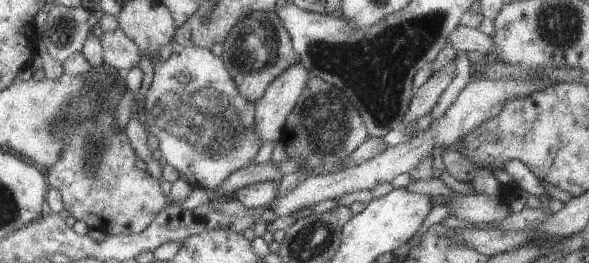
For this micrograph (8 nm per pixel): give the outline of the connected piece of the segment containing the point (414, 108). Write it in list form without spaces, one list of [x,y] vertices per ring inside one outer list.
[[[449,61],[438,71],[433,72],[433,74],[414,90],[413,97],[403,116],[403,126],[413,120],[418,120],[421,116],[432,110],[438,96],[444,92],[446,86],[454,78],[454,70],[456,70],[454,61]]]

